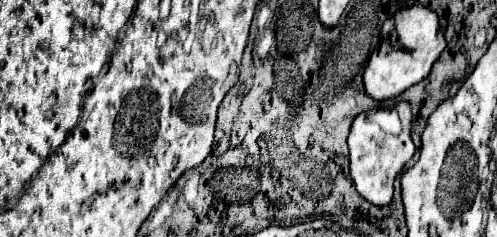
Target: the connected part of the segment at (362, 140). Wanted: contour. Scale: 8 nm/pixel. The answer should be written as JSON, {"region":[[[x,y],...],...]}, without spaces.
{"region":[[[399,101],[399,117],[403,123],[403,129],[399,135],[389,135],[385,133],[379,125],[369,123],[365,113],[357,115],[351,133],[347,138],[349,157],[351,157],[351,177],[361,193],[363,199],[367,199],[373,205],[389,205],[393,199],[393,181],[397,173],[403,169],[403,165],[413,157],[415,145],[411,141],[411,121],[413,121],[413,111],[407,101]]]}

